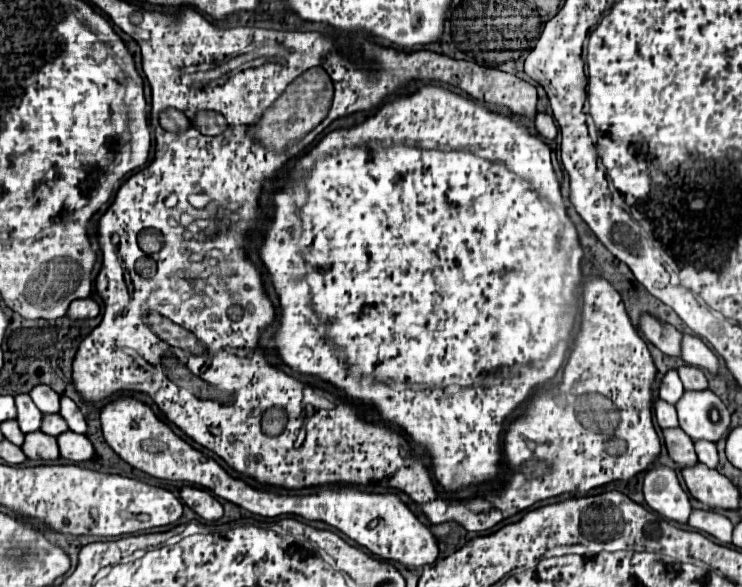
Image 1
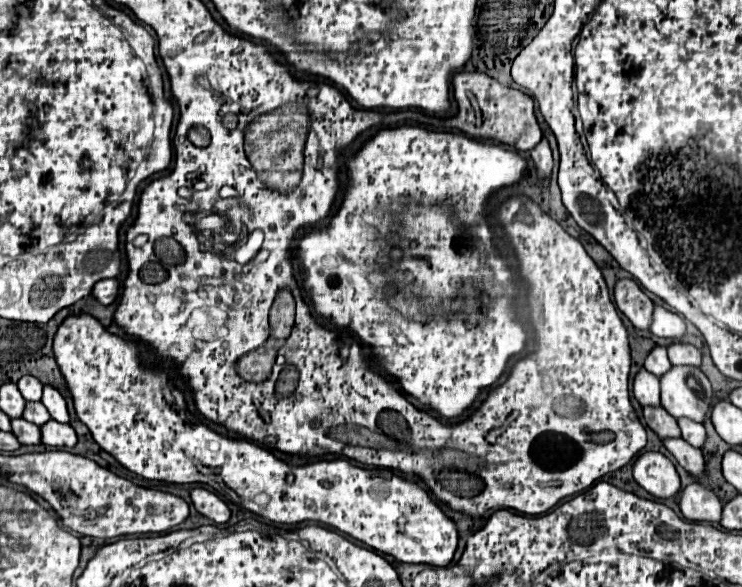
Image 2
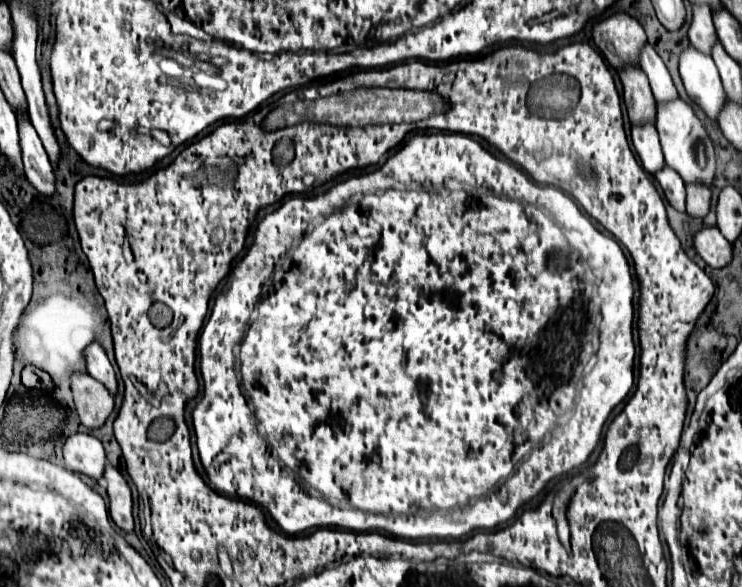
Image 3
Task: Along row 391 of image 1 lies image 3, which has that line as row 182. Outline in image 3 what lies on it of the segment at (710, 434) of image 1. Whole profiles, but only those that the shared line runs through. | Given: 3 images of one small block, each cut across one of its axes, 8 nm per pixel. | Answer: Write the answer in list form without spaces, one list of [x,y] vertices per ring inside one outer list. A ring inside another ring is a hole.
[[[676,98],[670,102],[658,102],[654,126],[660,134],[660,144],[662,144],[666,164],[674,168],[684,182],[702,182],[710,186],[716,170],[714,146],[712,146],[712,140],[708,138],[704,124],[698,120],[696,112],[692,110],[692,106],[682,98]]]

